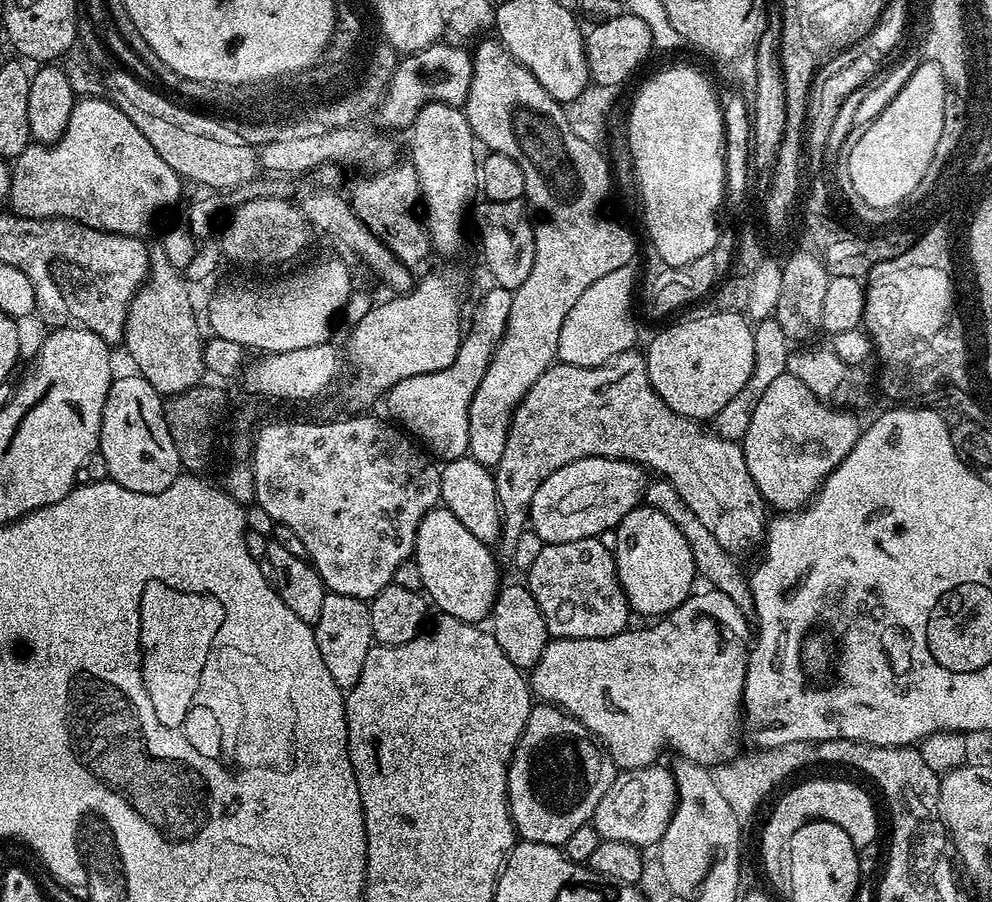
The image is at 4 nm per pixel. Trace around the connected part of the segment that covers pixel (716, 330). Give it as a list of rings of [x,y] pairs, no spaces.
[[[744,314],[716,316],[711,319],[696,321],[684,327],[675,327],[671,323],[665,326],[648,344],[646,359],[652,388],[670,410],[674,410],[685,420],[697,422],[711,421],[746,386],[754,370],[754,334],[749,317]]]

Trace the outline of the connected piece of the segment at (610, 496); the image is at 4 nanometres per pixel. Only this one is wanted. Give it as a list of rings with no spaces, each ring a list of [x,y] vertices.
[[[595,456],[594,458],[582,458],[578,462],[570,462],[570,466],[562,466],[562,470],[554,470],[554,474],[550,474],[550,478],[546,478],[546,482],[542,482],[542,486],[538,486],[538,490],[534,490],[534,498],[531,506],[528,508],[531,531],[536,532],[538,538],[543,540],[545,544],[574,542],[578,538],[590,538],[591,536],[603,537],[605,535],[603,532],[611,533],[616,525],[622,522],[622,518],[626,518],[626,514],[630,514],[630,510],[641,507],[646,487],[644,475],[646,475],[645,469],[639,464],[633,464],[630,460],[611,460],[610,458]]]

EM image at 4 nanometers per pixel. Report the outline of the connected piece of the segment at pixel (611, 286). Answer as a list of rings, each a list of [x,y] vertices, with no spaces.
[[[632,264],[622,266],[618,270],[613,270],[611,274],[606,274],[606,278],[598,278],[578,302],[574,302],[574,310],[566,314],[566,322],[562,322],[562,330],[558,334],[557,357],[563,363],[582,366],[583,368],[593,368],[607,364],[609,360],[614,359],[618,354],[629,351],[636,340],[636,324],[632,321],[632,287],[637,287],[638,276],[636,280],[635,267]]]

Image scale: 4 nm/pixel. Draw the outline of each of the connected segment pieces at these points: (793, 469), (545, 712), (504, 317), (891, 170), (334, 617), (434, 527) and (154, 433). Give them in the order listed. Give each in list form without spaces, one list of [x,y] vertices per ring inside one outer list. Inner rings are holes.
[[[787,374],[774,378],[773,384],[758,401],[758,407],[750,418],[750,430],[746,430],[742,441],[746,470],[750,470],[750,478],[754,478],[754,486],[758,486],[765,505],[772,507],[773,504],[780,514],[795,514],[808,507],[824,479],[839,466],[846,454],[850,454],[850,450],[854,450],[854,442],[858,442],[862,424],[851,414],[851,411],[841,410],[806,390],[798,378]]]
[[[533,703],[530,718],[526,718],[526,726],[508,767],[508,805],[517,837],[539,844],[563,846],[566,838],[570,838],[578,826],[591,821],[595,807],[614,782],[617,773],[616,764],[596,737],[586,730],[586,726],[582,726],[567,712],[561,712],[555,704]]]
[[[489,287],[490,290],[481,298],[477,304],[470,328],[465,331],[461,339],[458,357],[445,368],[445,370],[435,371],[434,374],[412,375],[403,379],[393,386],[386,393],[384,403],[390,412],[389,417],[409,435],[418,439],[427,451],[439,461],[448,463],[452,460],[467,455],[469,448],[469,406],[473,400],[473,394],[478,388],[478,383],[485,377],[485,372],[489,368],[492,360],[493,350],[496,343],[500,341],[510,314],[512,303],[512,292],[507,288]]]
[[[925,60],[910,75],[896,97],[887,101],[880,117],[851,141],[848,173],[854,190],[872,207],[894,207],[915,190],[920,171],[929,169],[941,137],[944,98],[949,94],[938,62]]]
[[[328,592],[322,602],[322,614],[318,614],[314,631],[318,654],[322,654],[326,670],[330,670],[330,678],[334,678],[341,690],[355,686],[362,674],[362,666],[366,666],[366,654],[370,654],[374,647],[368,604],[358,598],[346,598],[346,594]]]
[[[437,506],[430,509],[418,526],[414,553],[418,574],[422,574],[420,586],[427,599],[433,605],[436,603],[443,615],[453,616],[467,624],[487,621],[496,593],[502,587],[492,551],[489,545],[478,542],[478,538],[474,538],[474,534],[470,534],[470,530],[466,530],[448,508]]]
[[[139,374],[132,376],[117,375],[113,379],[110,390],[106,394],[106,406],[102,406],[102,426],[100,427],[100,446],[98,451],[106,458],[108,479],[118,486],[126,486],[126,490],[134,490],[138,494],[158,494],[166,490],[181,475],[182,467],[175,449],[170,428],[163,417],[163,399],[150,382]]]

